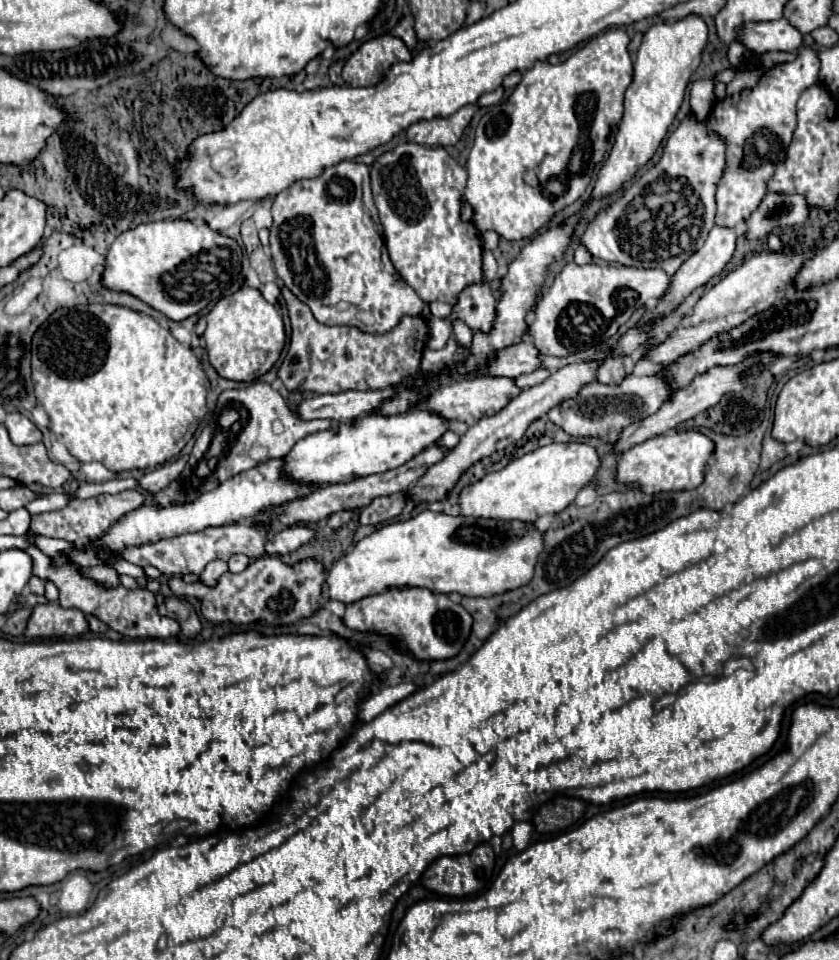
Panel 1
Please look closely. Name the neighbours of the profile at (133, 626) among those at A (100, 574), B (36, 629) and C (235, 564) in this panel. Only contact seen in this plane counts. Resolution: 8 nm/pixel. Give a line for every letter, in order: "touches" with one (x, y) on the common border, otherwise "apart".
A: touches (97, 580)
B: touches (71, 607)
C: apart

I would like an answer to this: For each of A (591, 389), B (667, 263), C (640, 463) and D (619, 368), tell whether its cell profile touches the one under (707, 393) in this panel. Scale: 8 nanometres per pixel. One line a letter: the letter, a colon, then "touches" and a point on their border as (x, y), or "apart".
A: touches (641, 419)
B: apart
C: touches (647, 439)
D: apart

